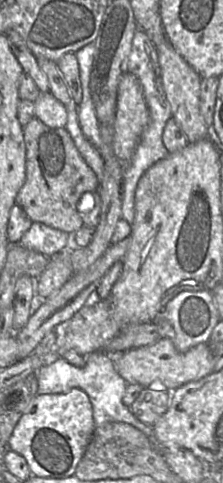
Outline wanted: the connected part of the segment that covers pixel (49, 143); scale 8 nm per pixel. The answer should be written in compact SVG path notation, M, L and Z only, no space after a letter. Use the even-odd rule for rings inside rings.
M37 117L23 126L26 147L26 179L16 196L19 205L32 222L74 233L83 225L82 213L77 210L84 193L99 188L95 172L88 166L66 128L51 128Z

